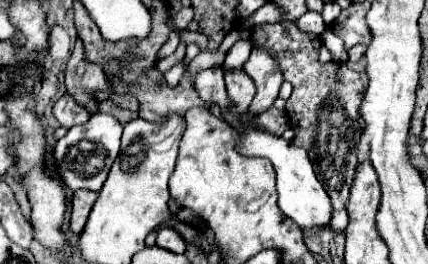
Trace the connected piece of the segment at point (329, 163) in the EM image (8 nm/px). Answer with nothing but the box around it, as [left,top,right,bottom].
[251,21,363,229]

